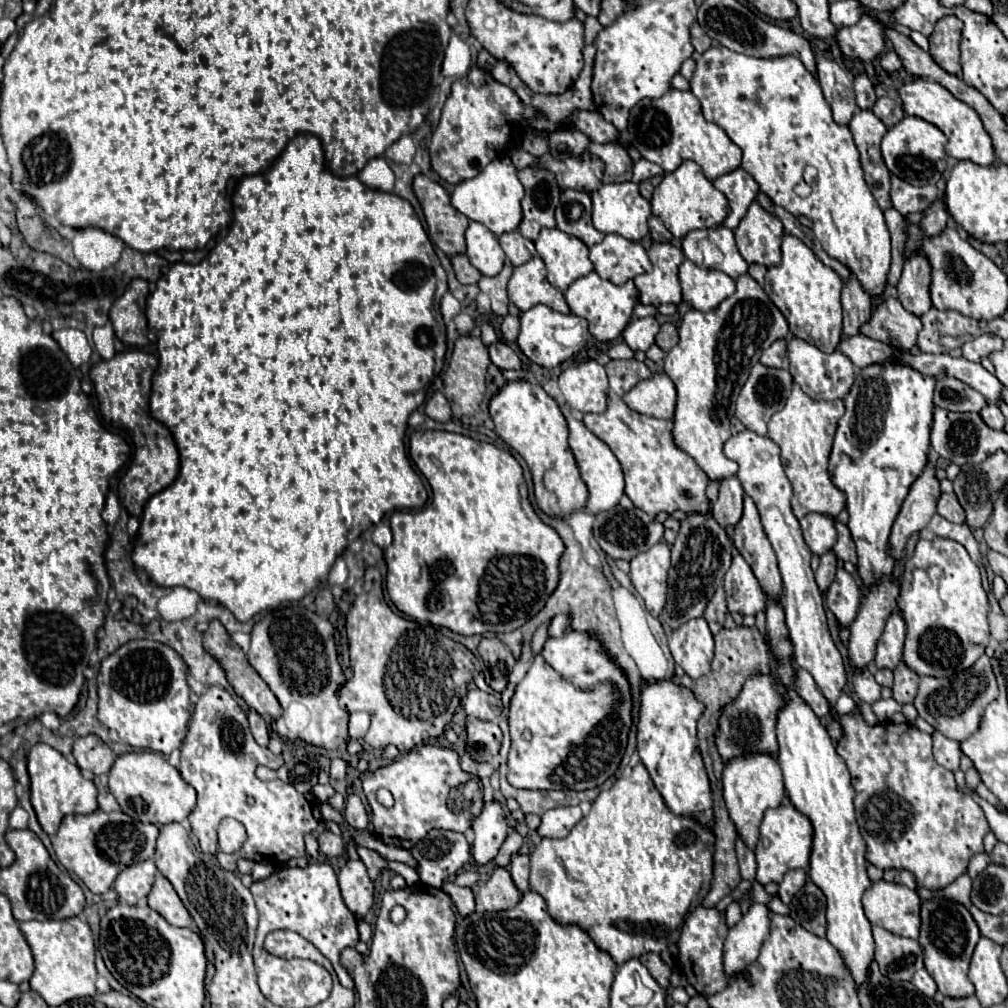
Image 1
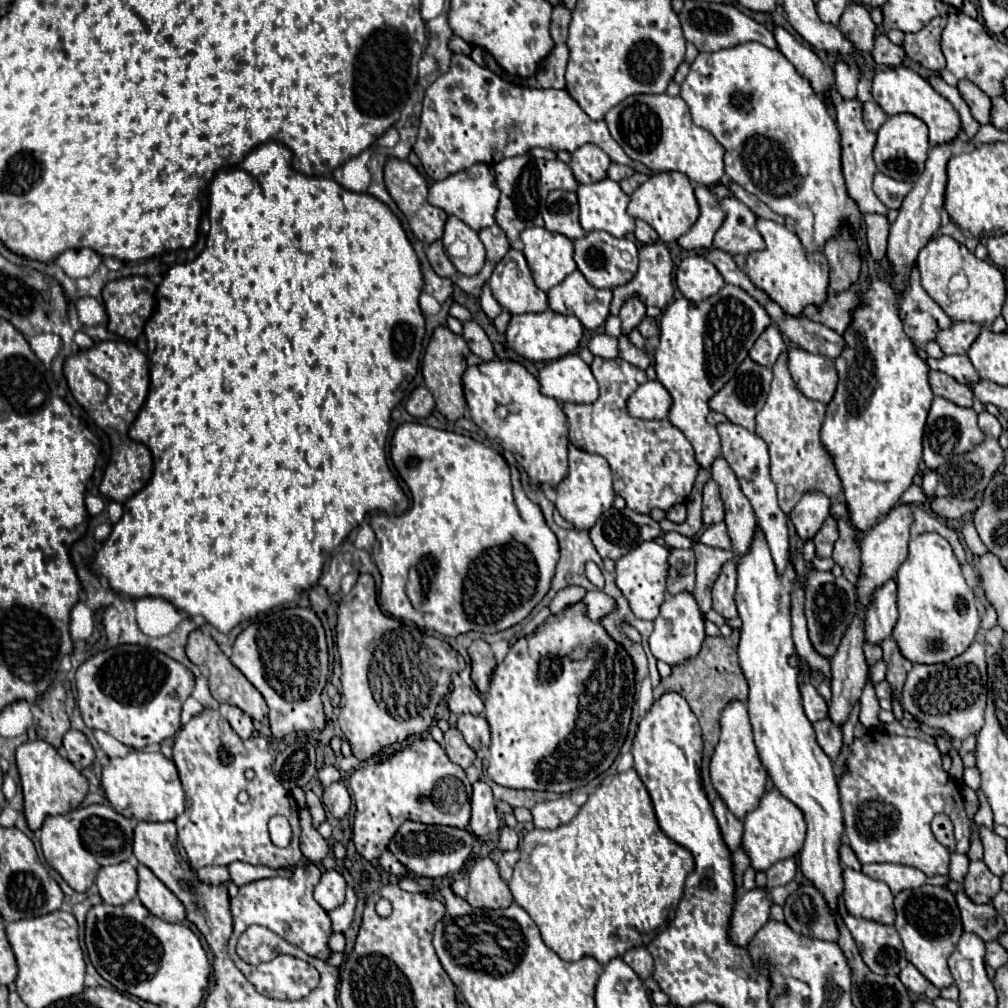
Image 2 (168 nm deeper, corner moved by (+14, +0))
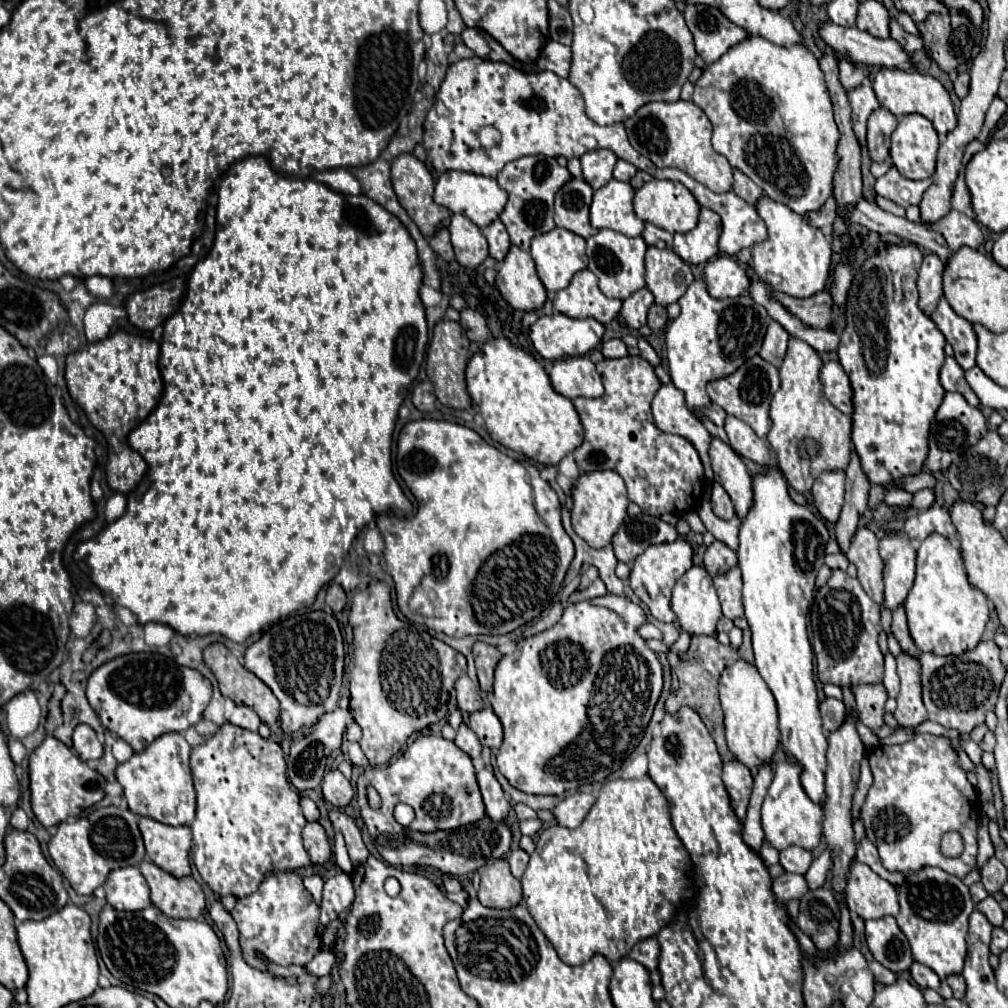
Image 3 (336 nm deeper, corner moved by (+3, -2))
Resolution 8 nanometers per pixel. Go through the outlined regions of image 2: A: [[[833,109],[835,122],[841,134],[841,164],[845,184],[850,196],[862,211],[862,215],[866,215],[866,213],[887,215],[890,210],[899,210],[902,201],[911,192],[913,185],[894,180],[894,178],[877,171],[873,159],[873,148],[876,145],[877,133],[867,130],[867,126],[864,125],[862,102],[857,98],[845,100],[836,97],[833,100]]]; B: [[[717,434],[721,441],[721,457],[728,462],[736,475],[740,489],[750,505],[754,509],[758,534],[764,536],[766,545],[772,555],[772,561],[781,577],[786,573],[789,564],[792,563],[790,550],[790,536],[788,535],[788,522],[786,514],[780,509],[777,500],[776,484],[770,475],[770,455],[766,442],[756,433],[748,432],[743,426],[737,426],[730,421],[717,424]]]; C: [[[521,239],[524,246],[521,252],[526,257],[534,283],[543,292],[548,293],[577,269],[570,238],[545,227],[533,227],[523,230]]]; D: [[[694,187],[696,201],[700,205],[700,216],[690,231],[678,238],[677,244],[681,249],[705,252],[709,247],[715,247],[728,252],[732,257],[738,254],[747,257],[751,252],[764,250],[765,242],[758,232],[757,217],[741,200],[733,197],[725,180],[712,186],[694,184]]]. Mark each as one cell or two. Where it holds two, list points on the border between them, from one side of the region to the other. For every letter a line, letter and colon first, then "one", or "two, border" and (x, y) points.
A: two, border (877, 171), (873, 176), (872, 189), (889, 210)
B: one
C: one
D: two, border (733, 197), (726, 197), (719, 204), (725, 217), (715, 231), (711, 243), (712, 246)

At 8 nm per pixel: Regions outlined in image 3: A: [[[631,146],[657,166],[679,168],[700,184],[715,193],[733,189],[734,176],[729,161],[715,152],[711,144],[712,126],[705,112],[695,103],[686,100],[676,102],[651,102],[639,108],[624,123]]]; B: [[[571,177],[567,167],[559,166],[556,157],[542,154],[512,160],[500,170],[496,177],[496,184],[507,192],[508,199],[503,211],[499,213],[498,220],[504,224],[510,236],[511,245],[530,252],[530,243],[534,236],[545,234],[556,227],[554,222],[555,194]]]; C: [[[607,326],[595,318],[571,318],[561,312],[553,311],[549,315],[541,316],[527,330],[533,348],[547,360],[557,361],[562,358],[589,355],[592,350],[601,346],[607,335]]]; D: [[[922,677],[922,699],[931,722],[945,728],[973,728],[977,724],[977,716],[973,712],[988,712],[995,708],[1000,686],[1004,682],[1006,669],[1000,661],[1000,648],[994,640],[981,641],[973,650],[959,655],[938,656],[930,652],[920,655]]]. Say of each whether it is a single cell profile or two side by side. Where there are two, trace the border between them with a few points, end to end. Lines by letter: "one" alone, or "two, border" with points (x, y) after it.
A: one
B: one
C: one
D: one

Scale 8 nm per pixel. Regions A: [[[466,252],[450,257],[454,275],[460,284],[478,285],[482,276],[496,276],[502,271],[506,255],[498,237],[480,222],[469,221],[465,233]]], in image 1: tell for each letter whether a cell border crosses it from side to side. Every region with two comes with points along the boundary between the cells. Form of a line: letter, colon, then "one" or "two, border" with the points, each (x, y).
A: two, border (465, 252), (468, 260), (483, 275)

